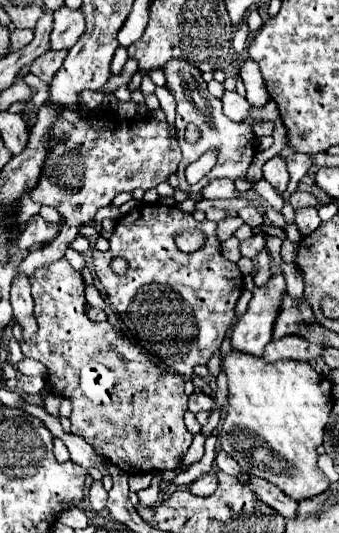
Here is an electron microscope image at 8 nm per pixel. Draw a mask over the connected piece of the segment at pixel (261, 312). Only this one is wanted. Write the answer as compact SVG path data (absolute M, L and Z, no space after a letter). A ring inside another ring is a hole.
M273 274L263 288L255 288L245 316L237 320L231 334L233 350L241 354L261 356L271 342L271 322L275 322L275 306L285 290L283 274Z

